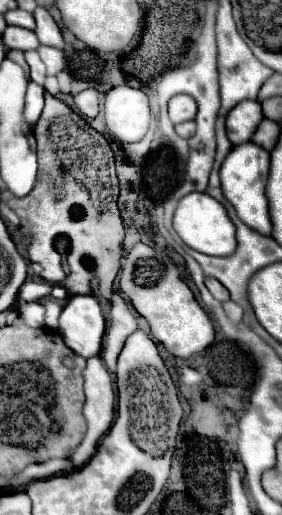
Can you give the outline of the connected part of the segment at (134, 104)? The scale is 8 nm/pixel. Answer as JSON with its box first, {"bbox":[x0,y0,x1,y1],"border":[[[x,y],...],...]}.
{"bbox":[105,86,151,142],"border":[[[115,86],[105,94],[107,132],[119,142],[139,142],[151,124],[149,98],[143,90]]]}

